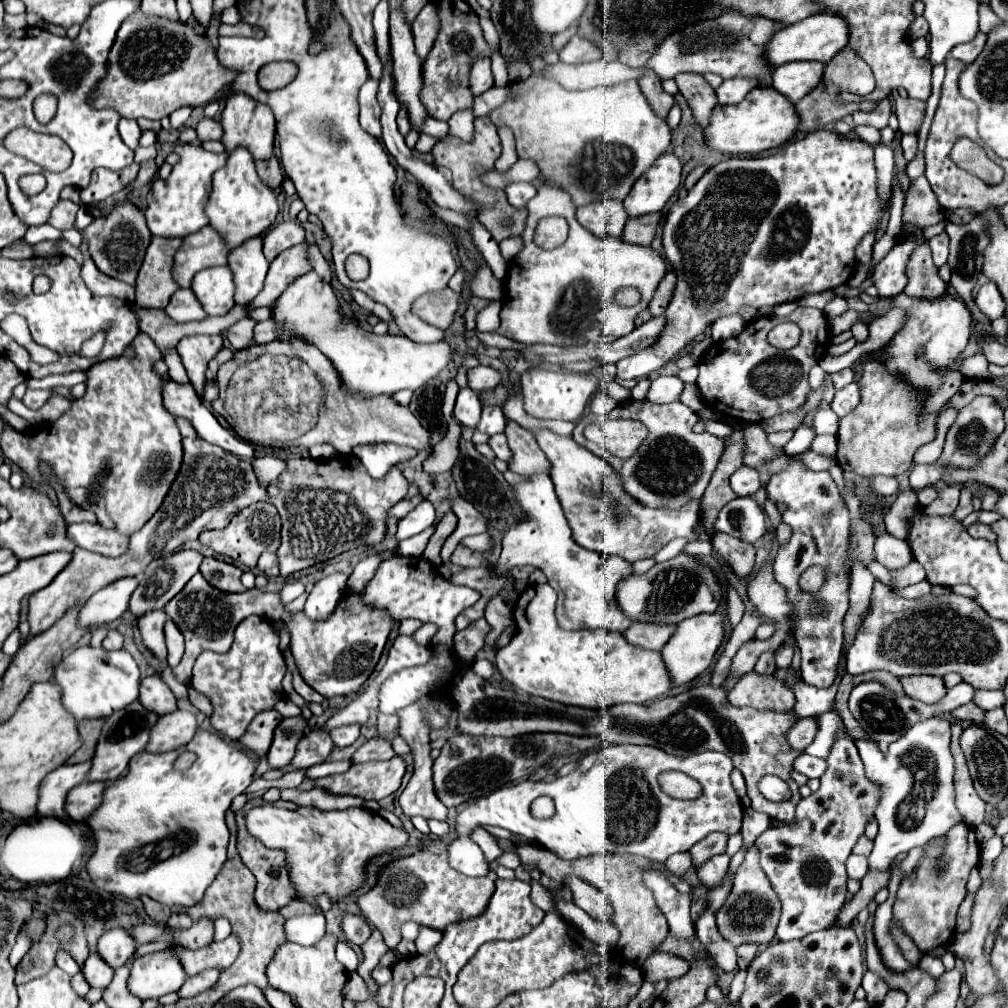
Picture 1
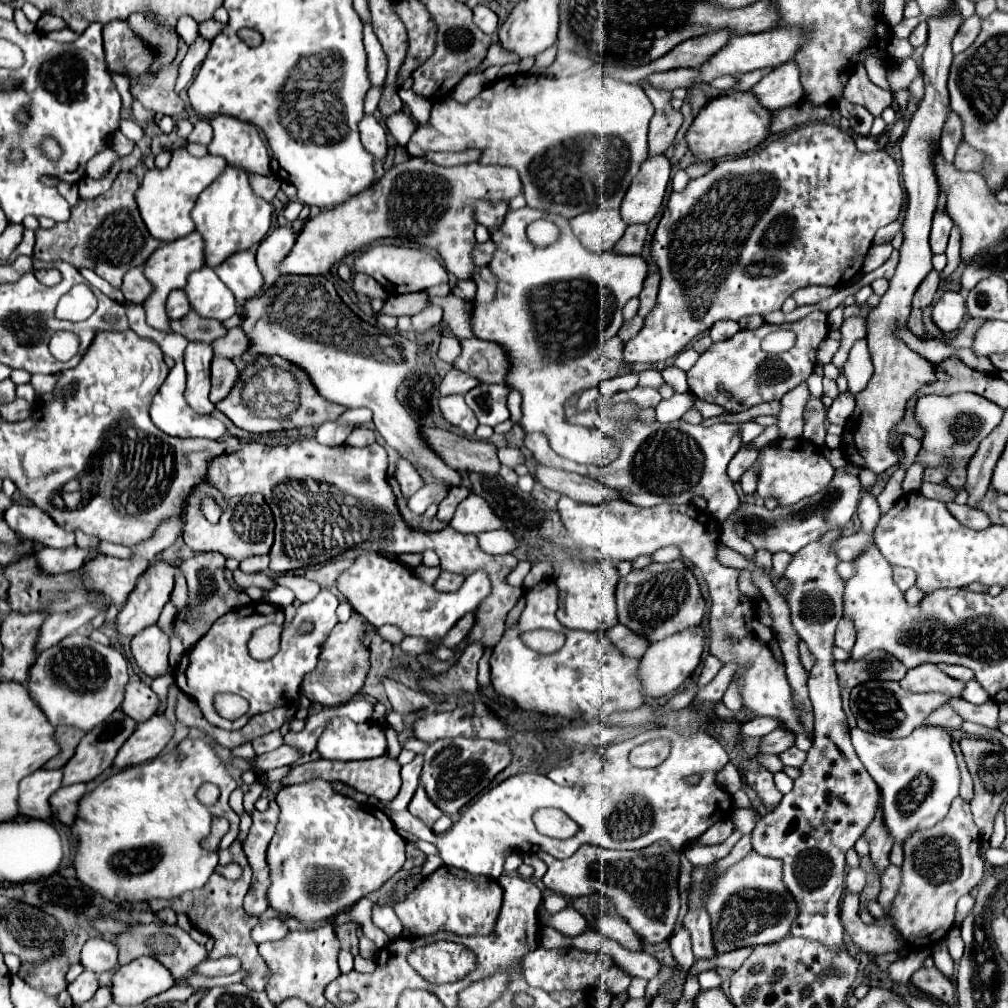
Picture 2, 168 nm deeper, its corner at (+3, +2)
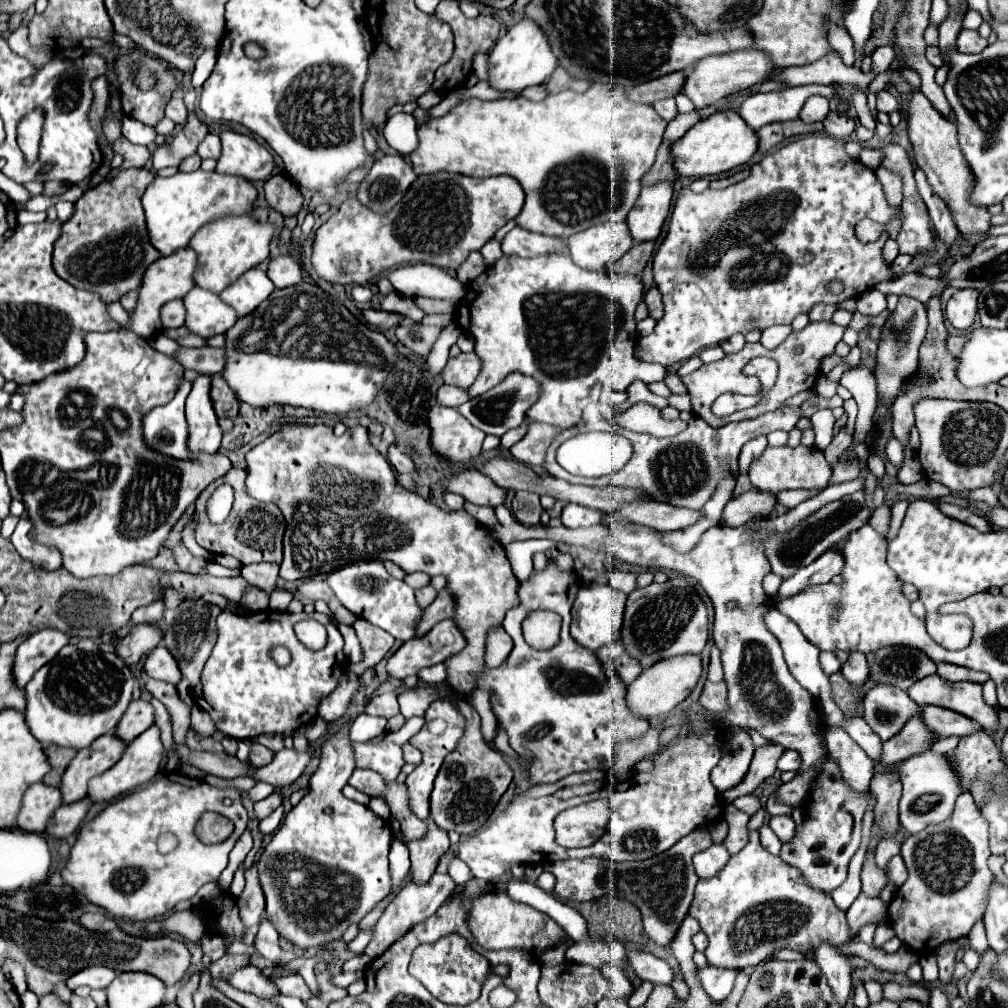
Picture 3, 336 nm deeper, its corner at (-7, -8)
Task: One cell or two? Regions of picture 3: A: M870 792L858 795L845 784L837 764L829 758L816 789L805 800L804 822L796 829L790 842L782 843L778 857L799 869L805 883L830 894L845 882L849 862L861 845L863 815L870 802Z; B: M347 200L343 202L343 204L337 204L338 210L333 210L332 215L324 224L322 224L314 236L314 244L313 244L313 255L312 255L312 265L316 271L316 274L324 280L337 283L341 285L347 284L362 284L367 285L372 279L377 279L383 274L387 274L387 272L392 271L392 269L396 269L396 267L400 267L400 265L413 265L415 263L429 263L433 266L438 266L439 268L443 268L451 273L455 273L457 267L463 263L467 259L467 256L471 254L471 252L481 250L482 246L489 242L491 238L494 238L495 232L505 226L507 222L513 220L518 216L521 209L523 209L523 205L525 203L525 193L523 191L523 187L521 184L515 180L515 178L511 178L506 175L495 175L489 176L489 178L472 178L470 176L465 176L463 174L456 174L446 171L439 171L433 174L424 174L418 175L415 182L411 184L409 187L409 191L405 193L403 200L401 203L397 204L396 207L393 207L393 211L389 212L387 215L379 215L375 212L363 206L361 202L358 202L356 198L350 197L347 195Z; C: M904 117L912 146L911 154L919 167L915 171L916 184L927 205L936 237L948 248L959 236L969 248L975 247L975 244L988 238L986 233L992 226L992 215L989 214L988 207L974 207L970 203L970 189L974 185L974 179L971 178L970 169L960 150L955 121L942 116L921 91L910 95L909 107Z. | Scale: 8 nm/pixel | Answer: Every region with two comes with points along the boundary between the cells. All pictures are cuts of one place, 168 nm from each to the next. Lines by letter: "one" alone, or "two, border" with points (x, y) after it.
A: one
B: one
C: two, border (919, 169), (921, 168), (924, 171), (927, 181), (947, 205), (960, 235)

